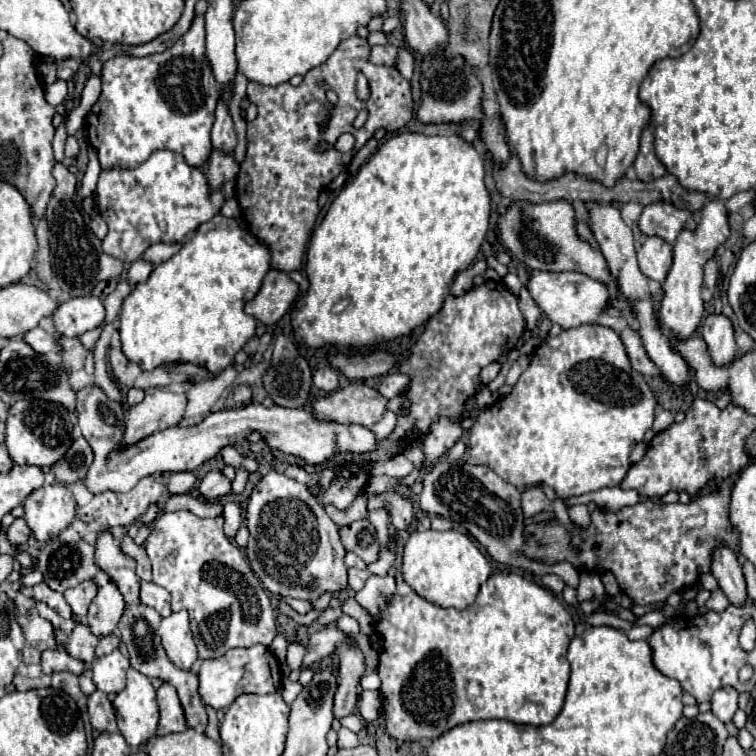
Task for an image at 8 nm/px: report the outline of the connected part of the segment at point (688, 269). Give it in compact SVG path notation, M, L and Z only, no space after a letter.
M711 199L709 203L703 205L703 209L699 211L697 217L699 217L697 227L693 231L683 229L679 233L679 237L675 239L675 243L673 243L673 267L661 285L665 289L665 297L663 297L661 307L659 307L659 317L661 317L663 325L679 339L693 335L699 321L703 319L703 299L701 299L703 267L709 259L715 257L717 247L723 245L731 235L729 213L727 213L723 201Z

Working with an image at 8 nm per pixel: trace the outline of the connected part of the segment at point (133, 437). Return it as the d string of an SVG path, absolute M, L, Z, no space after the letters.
M151 391L145 395L145 399L127 411L125 421L125 435L123 443L131 445L139 439L173 427L183 419L187 407L187 397L183 393L171 393L171 391Z

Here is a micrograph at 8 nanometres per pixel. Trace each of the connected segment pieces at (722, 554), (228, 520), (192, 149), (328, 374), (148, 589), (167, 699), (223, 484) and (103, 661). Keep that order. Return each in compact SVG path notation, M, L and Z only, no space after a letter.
M725 545L715 549L711 573L719 581L719 589L727 595L731 605L741 607L747 601L747 587L745 587L743 571L733 549Z
M227 503L223 511L223 519L225 519L225 535L235 535L241 525L239 503Z
M195 17L191 29L177 39L169 49L157 55L147 55L141 59L117 55L103 63L101 69L103 89L97 103L89 109L85 117L85 131L89 145L97 149L101 169L135 169L157 149L169 149L181 153L191 167L201 167L211 155L211 127L215 121L215 105L219 99L217 81L213 77L211 65L205 57L205 27L203 17Z
M329 367L317 369L317 371L313 373L313 381L315 381L315 387L317 387L317 389L323 389L323 391L327 391L327 393L331 393L331 391L335 391L335 389L339 387L337 373L335 373L333 369L329 369Z
M141 581L141 601L149 607L155 607L161 617L171 615L171 595L169 595L169 591L151 583L151 581Z
M163 683L157 689L157 701L159 701L159 725L157 725L157 735L169 735L169 733L179 733L187 729L187 721L183 715L183 707L179 703L177 691Z
M209 471L199 483L199 493L201 493L201 497L215 501L215 499L231 493L231 481L221 471Z
M115 649L109 655L97 657L93 663L93 683L103 693L119 693L125 687L125 673L129 669L129 659Z

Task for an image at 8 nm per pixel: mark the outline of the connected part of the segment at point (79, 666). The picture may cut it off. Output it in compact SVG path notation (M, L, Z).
M51 649L51 651L43 651L41 669L47 675L57 673L57 671L71 671L75 675L81 675L87 669L87 665L79 659L71 659L71 655L67 655L67 651Z

